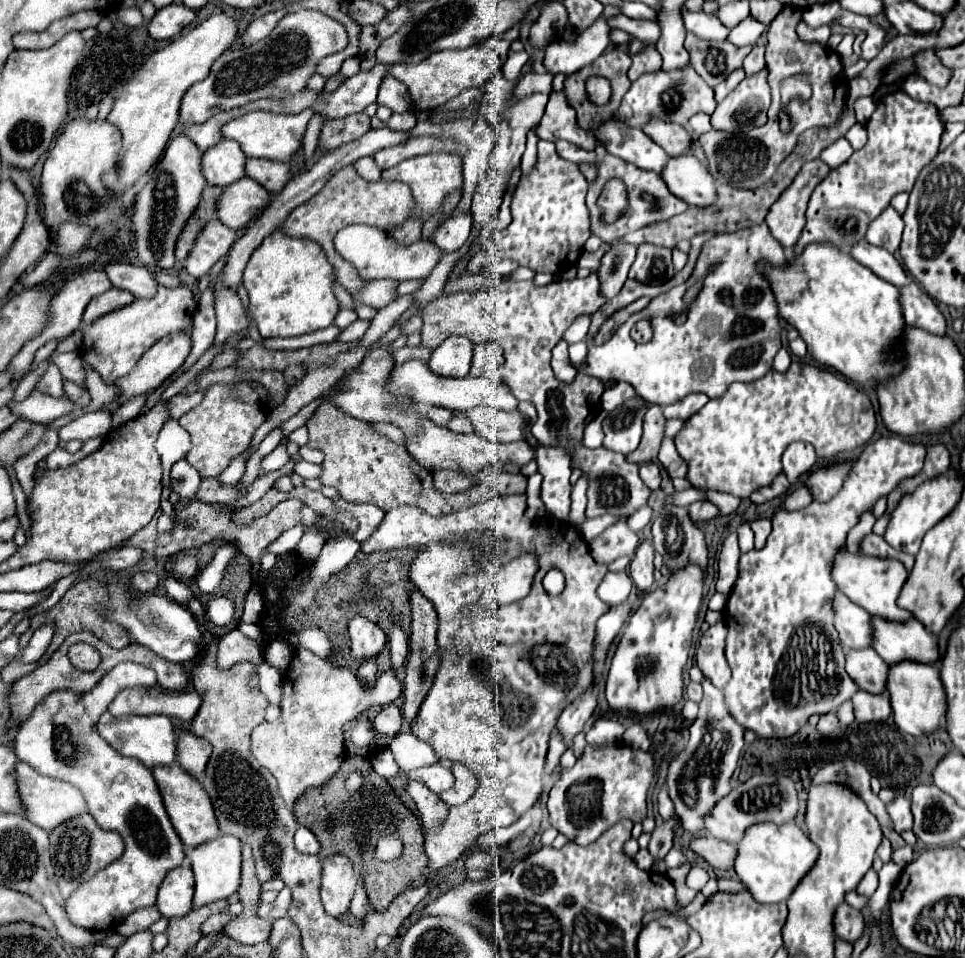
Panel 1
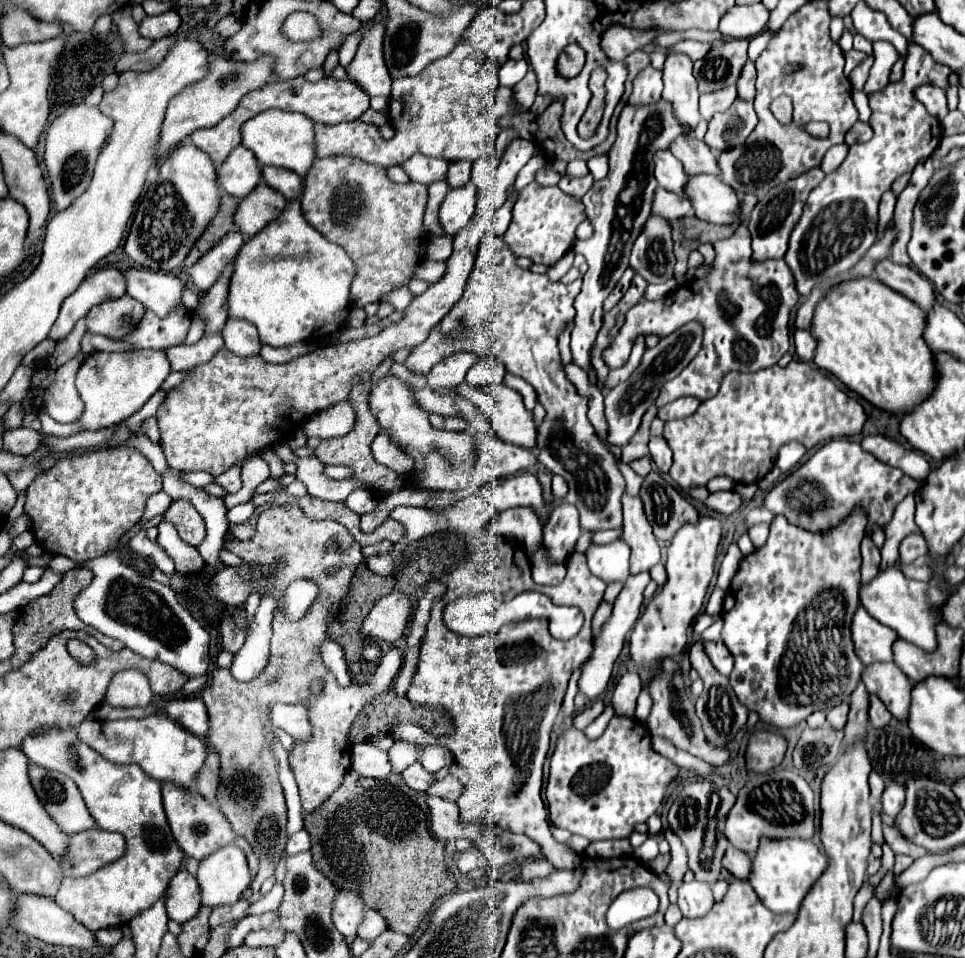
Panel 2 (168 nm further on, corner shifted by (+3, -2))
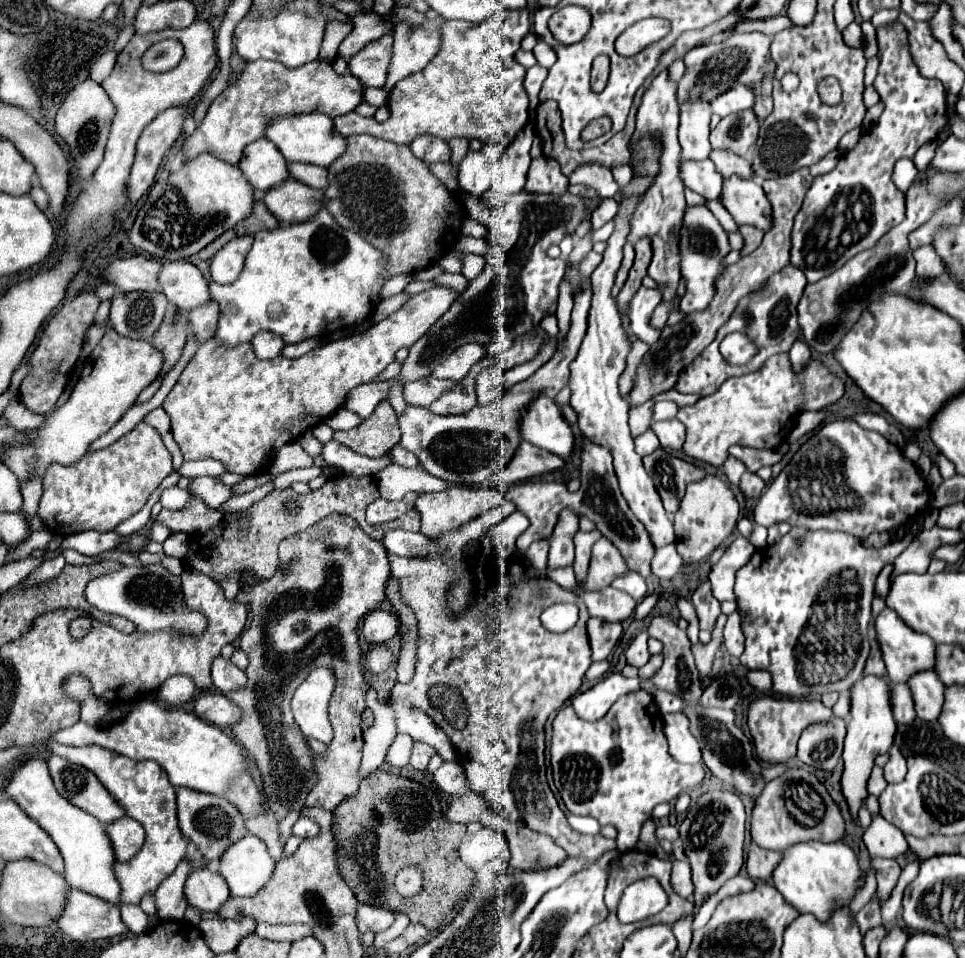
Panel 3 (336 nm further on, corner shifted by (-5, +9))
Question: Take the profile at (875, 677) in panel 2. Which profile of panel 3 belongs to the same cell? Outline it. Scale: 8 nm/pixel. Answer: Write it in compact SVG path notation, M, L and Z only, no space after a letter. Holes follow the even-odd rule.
M917 672L907 680L907 686L915 700L915 712L923 720L935 720L943 706L943 682L935 672Z

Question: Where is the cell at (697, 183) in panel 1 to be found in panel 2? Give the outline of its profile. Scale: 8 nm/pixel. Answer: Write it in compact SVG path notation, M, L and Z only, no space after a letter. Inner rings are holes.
M695 175L687 183L687 195L693 203L695 215L701 221L731 225L739 221L741 201L733 187L725 185L715 175Z

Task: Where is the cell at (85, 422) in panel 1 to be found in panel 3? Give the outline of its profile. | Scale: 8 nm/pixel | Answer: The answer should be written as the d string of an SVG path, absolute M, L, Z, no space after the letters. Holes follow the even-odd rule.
M93 292L87 294L79 294L75 300L67 302L47 324L33 356L31 356L31 372L25 376L25 380L21 382L19 394L21 394L21 402L37 412L37 414L47 414L53 410L60 395L68 385L77 358L81 354L81 346L83 346L83 336L87 332L87 328L93 324L95 312L99 308L99 298Z

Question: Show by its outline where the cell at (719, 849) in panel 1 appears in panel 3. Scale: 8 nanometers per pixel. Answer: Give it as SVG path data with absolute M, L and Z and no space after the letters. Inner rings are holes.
M755 844L747 846L747 872L749 876L753 876L755 880L771 880L771 872L777 866L777 862L781 860L779 852L773 850L763 850Z

